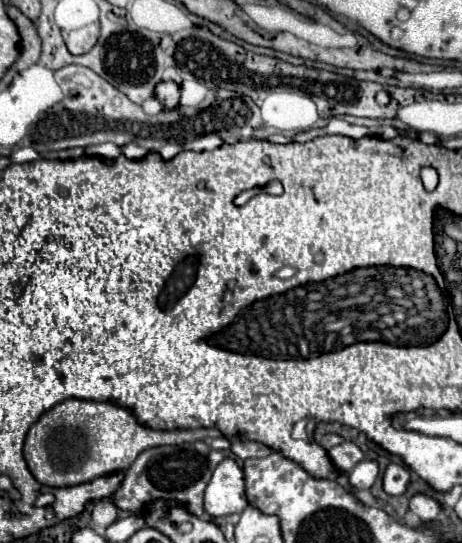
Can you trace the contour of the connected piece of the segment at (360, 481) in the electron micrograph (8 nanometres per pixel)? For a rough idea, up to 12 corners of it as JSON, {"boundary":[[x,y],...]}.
{"boundary":[[362,460],[348,474],[356,492],[370,490],[378,478],[378,464]]}

